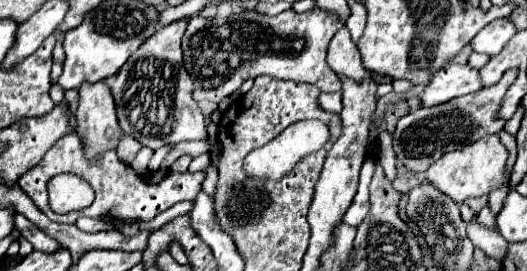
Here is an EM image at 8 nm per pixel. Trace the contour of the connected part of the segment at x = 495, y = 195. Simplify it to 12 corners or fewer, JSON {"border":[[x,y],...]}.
{"border":[[507,186],[489,193],[488,206],[494,215],[501,211]]}

